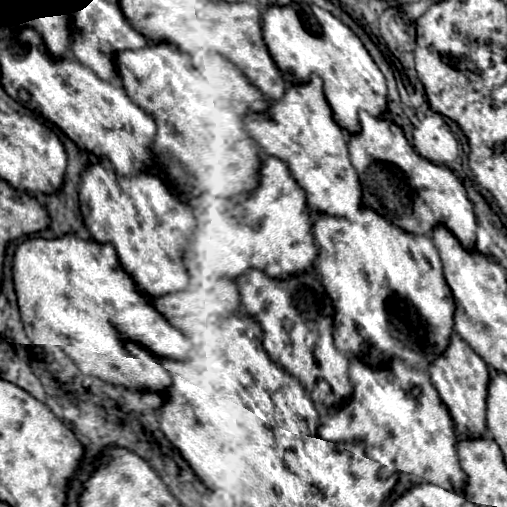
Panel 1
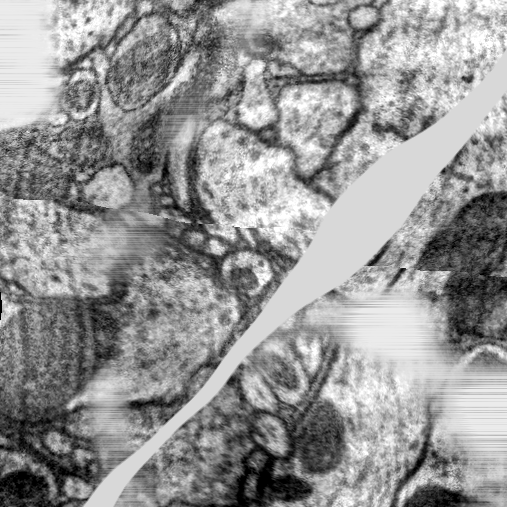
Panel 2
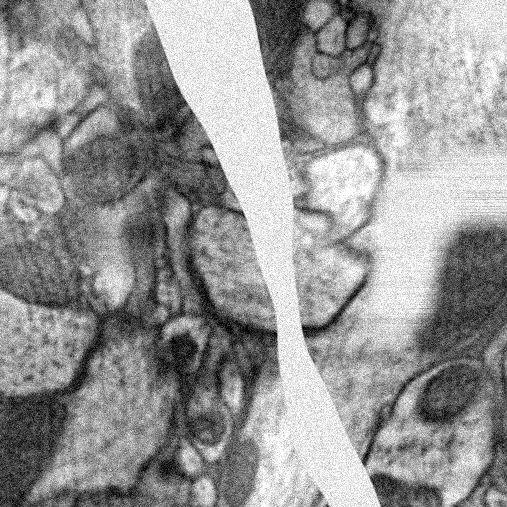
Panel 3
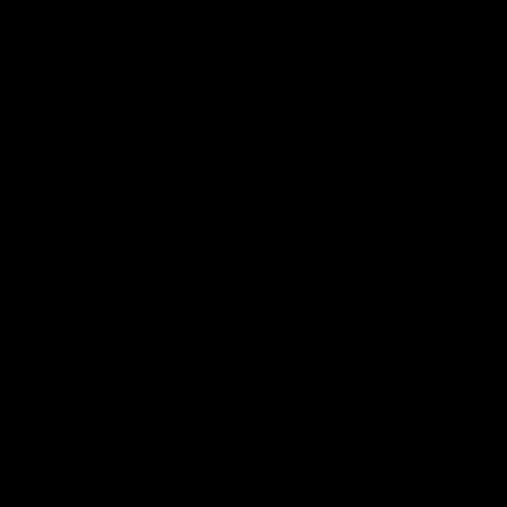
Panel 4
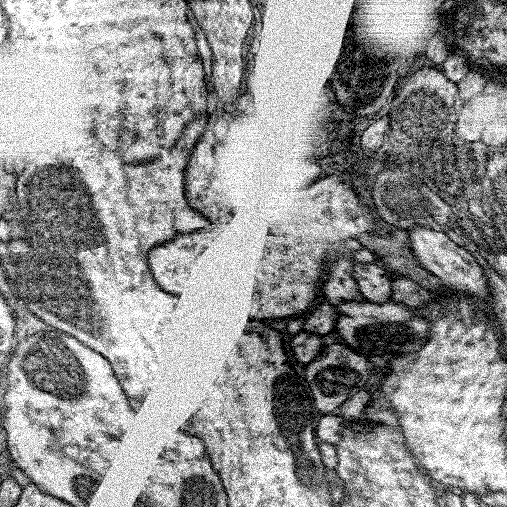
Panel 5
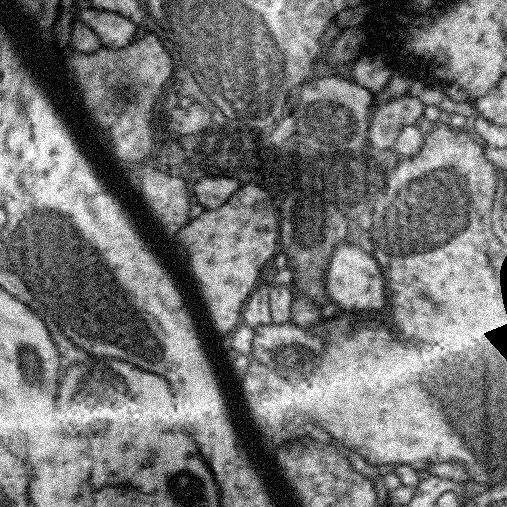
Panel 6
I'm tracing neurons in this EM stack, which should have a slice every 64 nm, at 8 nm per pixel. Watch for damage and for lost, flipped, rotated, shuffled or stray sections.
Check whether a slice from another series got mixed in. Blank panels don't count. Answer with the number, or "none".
1

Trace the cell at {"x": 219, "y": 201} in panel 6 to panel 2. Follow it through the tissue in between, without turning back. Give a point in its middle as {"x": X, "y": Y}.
{"x": 255, "y": 108}

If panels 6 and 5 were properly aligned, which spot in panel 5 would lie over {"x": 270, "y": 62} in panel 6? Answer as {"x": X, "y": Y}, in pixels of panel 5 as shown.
{"x": 386, "y": 56}

